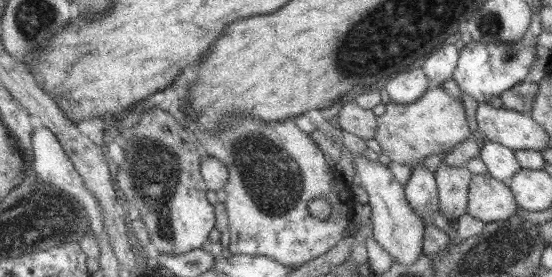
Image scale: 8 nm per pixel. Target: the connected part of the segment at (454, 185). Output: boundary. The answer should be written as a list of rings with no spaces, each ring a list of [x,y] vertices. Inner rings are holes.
[[[440,164],[433,172],[437,187],[439,213],[459,218],[467,209],[467,193],[471,173],[462,167]]]

